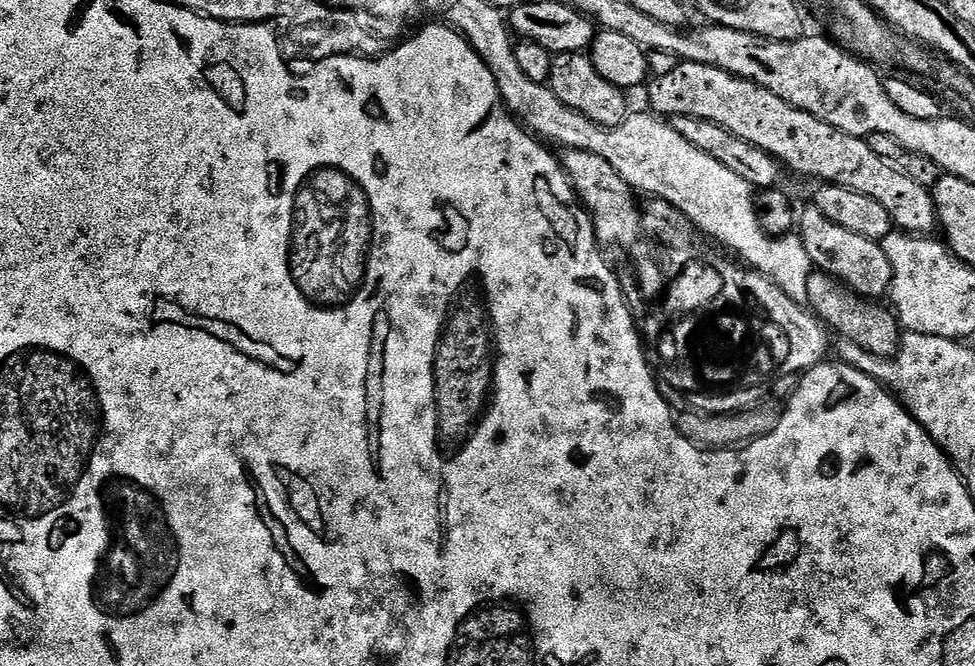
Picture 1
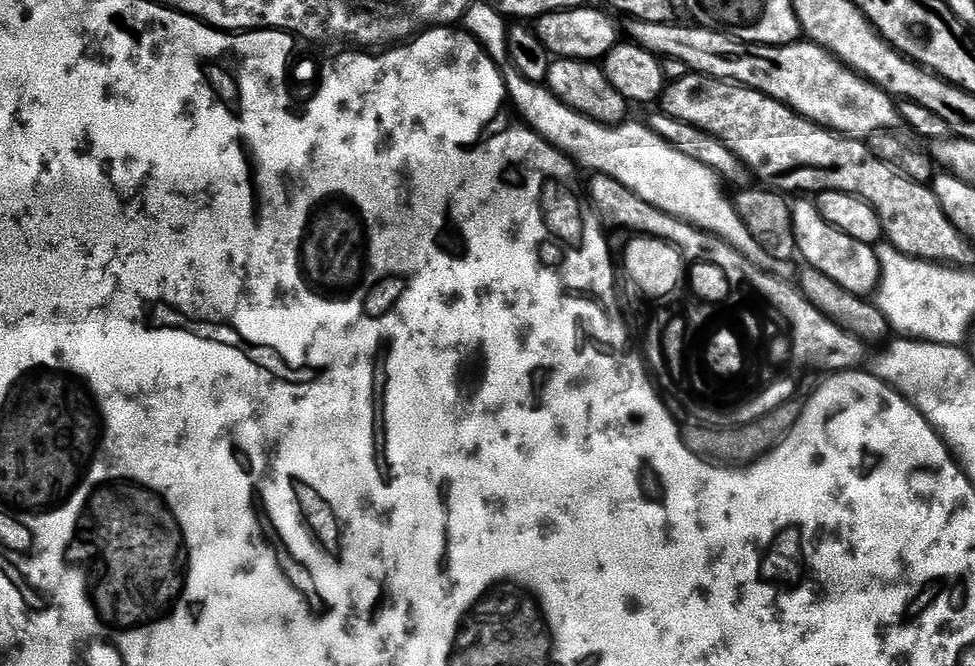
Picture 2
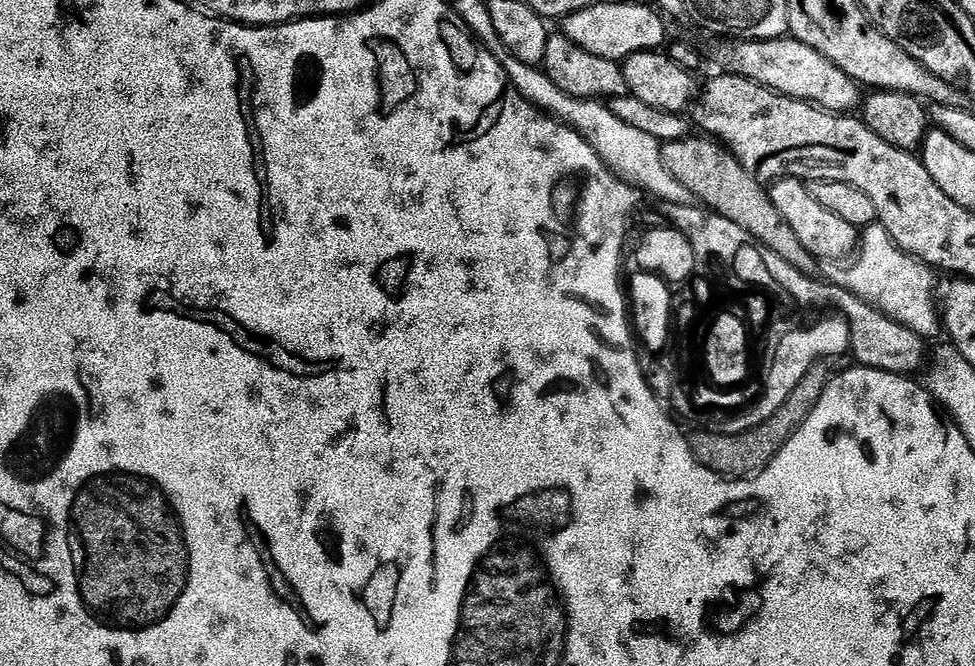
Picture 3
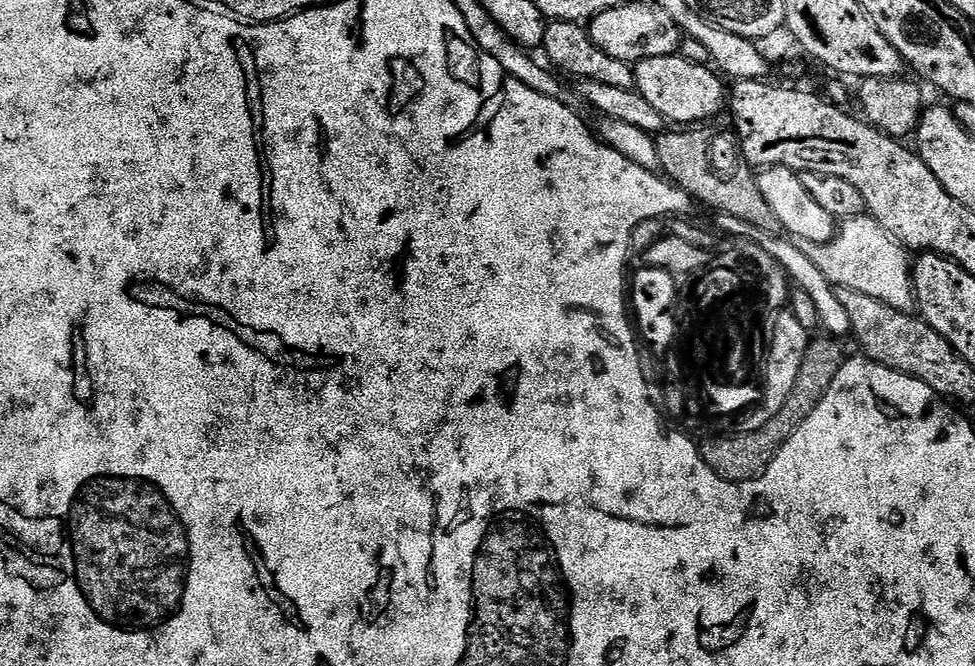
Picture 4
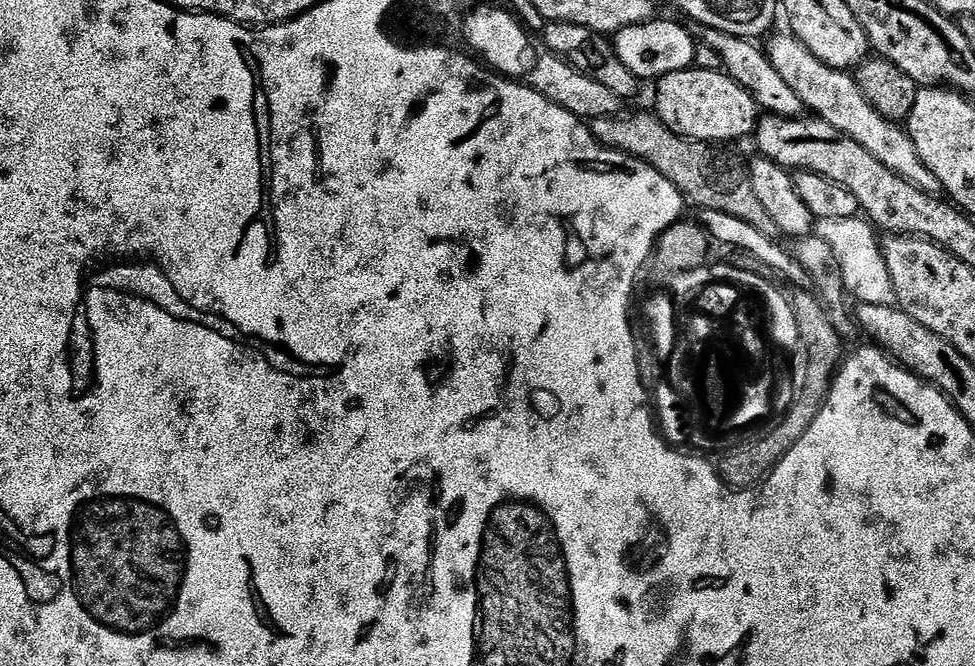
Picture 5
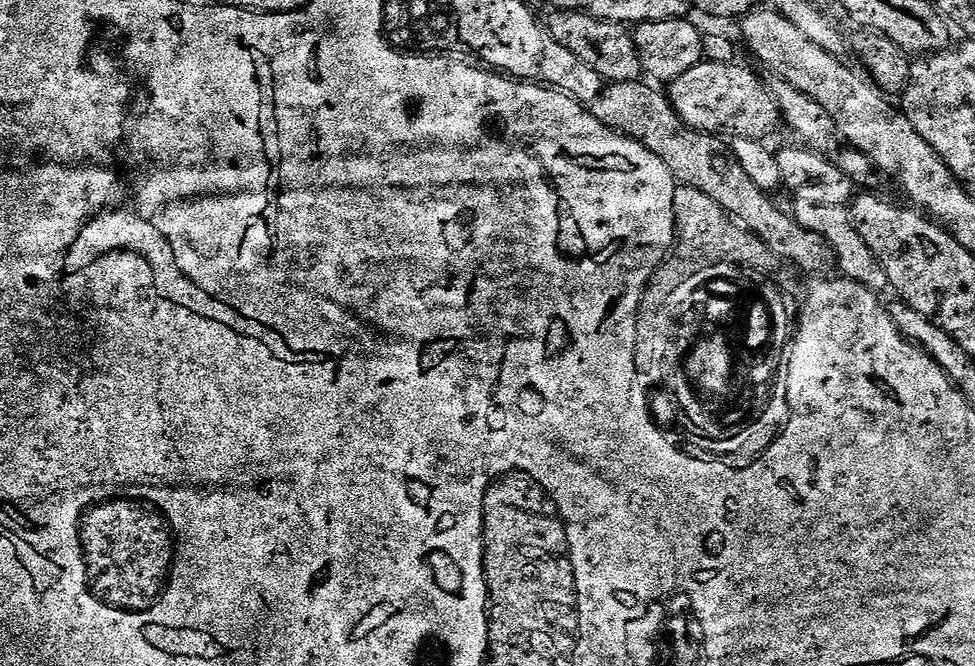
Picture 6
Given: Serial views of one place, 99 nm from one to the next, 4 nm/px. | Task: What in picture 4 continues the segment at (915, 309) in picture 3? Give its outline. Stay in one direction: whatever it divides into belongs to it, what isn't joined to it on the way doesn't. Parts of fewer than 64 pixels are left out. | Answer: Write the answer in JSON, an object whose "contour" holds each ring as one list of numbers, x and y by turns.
{"contour":[[868,216,849,220,831,243,808,244,806,251,814,266,836,288,858,290,858,294,878,298,878,302,899,312,911,313,917,307,914,264,911,259,908,261,909,249,877,220]]}

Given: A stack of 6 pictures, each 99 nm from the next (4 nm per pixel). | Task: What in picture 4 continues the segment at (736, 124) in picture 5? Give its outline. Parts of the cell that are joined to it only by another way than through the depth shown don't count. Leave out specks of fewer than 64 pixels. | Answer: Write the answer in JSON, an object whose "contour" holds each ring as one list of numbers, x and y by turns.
{"contour":[[681,54,673,56,646,58,634,64,636,74,635,91,642,94,642,98,646,98,646,102,650,102,650,106,654,106,654,110,658,110,658,114,662,114,665,121,674,123,676,126,696,126,699,120,708,120,711,116,716,116,720,111,726,108,726,84,713,69,706,65,696,65,690,62]]}

